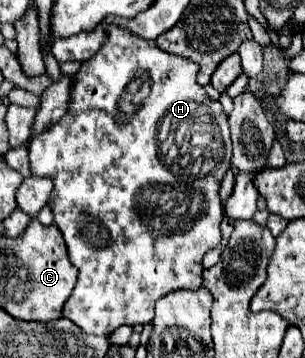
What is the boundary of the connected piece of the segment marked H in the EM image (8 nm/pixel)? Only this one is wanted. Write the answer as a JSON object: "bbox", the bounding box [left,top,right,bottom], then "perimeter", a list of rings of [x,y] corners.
{"bbox":[28,26,232,338],"perimeter":[[[110,26],[110,42],[106,42],[106,46],[102,46],[102,50],[94,54],[94,58],[82,62],[80,72],[74,76],[74,94],[70,96],[70,110],[66,118],[62,118],[48,130],[40,132],[28,146],[32,176],[50,176],[54,180],[54,192],[50,196],[48,206],[52,208],[54,222],[64,236],[68,258],[72,266],[78,270],[78,282],[70,298],[64,302],[62,316],[70,318],[86,334],[108,338],[116,328],[124,324],[128,326],[150,324],[154,320],[154,304],[158,298],[180,288],[196,290],[202,284],[202,256],[208,250],[216,248],[222,240],[220,222],[224,210],[218,192],[224,174],[230,170],[230,158],[232,158],[228,116],[224,114],[220,102],[208,98],[206,90],[196,82],[196,74],[198,74],[196,62],[190,62],[174,54],[166,54],[156,46],[150,46],[146,40],[134,38],[134,34],[130,34],[128,30]]]}

